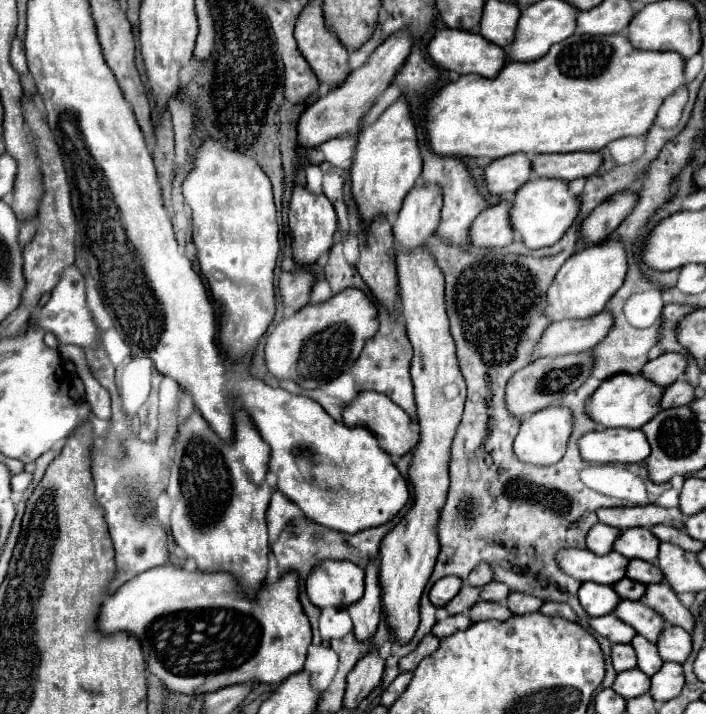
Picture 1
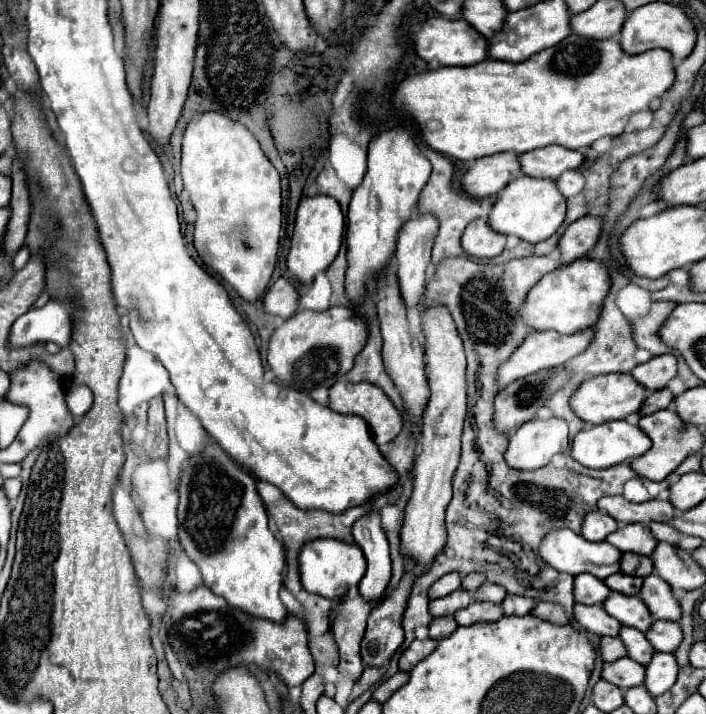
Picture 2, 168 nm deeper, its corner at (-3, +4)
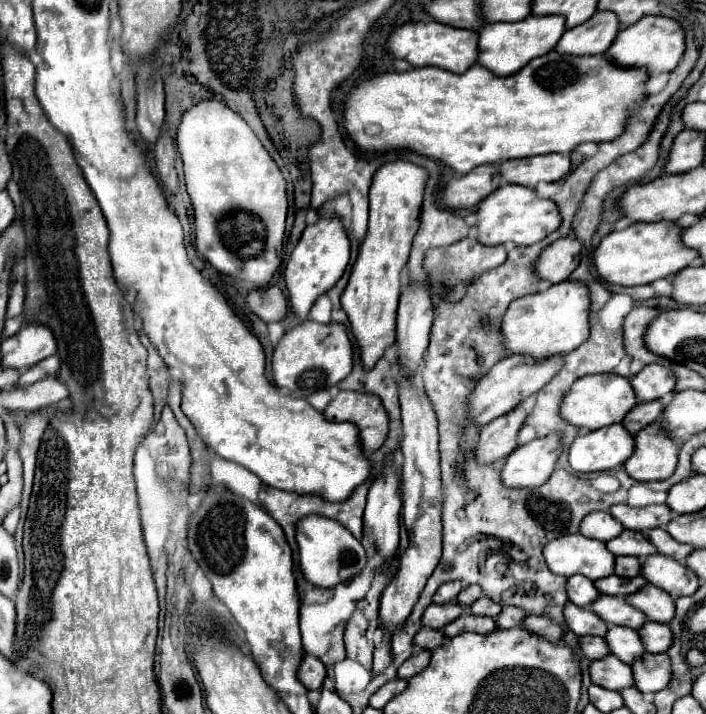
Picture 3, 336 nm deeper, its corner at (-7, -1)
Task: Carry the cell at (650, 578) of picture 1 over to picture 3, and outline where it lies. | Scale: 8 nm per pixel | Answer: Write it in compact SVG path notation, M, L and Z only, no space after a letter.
M617 557L615 559L615 575L637 577L639 575L639 559L637 557Z

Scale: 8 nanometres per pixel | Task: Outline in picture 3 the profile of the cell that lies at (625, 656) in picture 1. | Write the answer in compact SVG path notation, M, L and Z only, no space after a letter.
M579 637L579 647L583 651L583 655L587 659L603 659L605 655L609 655L607 643L603 641L603 637Z

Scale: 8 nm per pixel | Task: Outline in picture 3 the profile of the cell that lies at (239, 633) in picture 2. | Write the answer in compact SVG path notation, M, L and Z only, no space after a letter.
M305 655L303 663L299 667L299 681L305 683L305 687L311 691L311 689L319 689L323 685L325 677L327 677L325 665L317 657Z

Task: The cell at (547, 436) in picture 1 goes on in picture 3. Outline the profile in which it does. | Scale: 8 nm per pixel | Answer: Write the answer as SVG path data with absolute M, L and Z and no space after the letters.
M541 437L517 447L505 461L501 481L511 489L533 489L543 485L561 455L561 437Z

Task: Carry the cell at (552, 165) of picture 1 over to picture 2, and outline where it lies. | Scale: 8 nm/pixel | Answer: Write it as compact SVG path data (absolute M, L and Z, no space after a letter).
M539 148L535 152L525 152L519 156L521 172L533 178L559 178L565 170L577 170L585 156L581 150L569 148Z

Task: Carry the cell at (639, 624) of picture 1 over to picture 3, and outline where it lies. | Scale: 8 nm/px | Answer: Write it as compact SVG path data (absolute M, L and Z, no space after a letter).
M599 595L589 609L599 615L603 621L607 621L609 625L621 625L631 627L631 629L639 629L639 625L643 625L645 617L643 613L639 613L639 609L627 605L627 601L623 597L607 597L607 595Z

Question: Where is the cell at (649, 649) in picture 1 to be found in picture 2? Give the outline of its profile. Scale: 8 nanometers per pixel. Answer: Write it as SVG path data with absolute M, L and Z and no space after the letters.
M621 626L621 632L619 632L619 638L623 640L627 652L629 652L629 658L633 658L635 662L647 666L655 654L655 648L651 646L651 642L645 638L643 632L631 628L631 626Z

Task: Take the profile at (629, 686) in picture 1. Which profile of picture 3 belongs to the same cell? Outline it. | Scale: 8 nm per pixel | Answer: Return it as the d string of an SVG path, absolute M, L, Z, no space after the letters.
M607 655L603 659L591 661L589 667L591 673L591 681L595 685L601 685L605 689L623 689L623 687L631 687L633 685L633 673L631 667L623 661L619 661L615 655Z

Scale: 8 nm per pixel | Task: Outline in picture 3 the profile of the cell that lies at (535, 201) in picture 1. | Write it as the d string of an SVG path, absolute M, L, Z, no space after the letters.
M507 183L479 203L475 237L483 245L503 245L507 241L515 245L533 245L553 233L559 227L559 221L559 209L551 199L539 199L531 187Z

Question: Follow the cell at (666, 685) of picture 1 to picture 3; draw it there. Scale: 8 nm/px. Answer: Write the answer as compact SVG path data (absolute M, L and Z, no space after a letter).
M643 653L631 663L635 687L641 693L657 693L671 681L671 663L667 653Z

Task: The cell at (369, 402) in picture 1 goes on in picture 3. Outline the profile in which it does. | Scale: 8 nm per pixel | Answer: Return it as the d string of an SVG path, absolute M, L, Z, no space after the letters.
M339 391L331 405L323 411L327 421L351 421L359 429L359 443L365 455L377 451L389 431L389 417L381 405L381 399L371 393Z

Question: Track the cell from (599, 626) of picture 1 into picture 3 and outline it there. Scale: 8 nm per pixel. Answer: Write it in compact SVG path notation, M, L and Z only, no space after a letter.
M567 601L565 609L565 623L575 635L599 635L603 637L607 633L607 623L599 619L595 613L591 613L587 607L577 607L575 603Z

